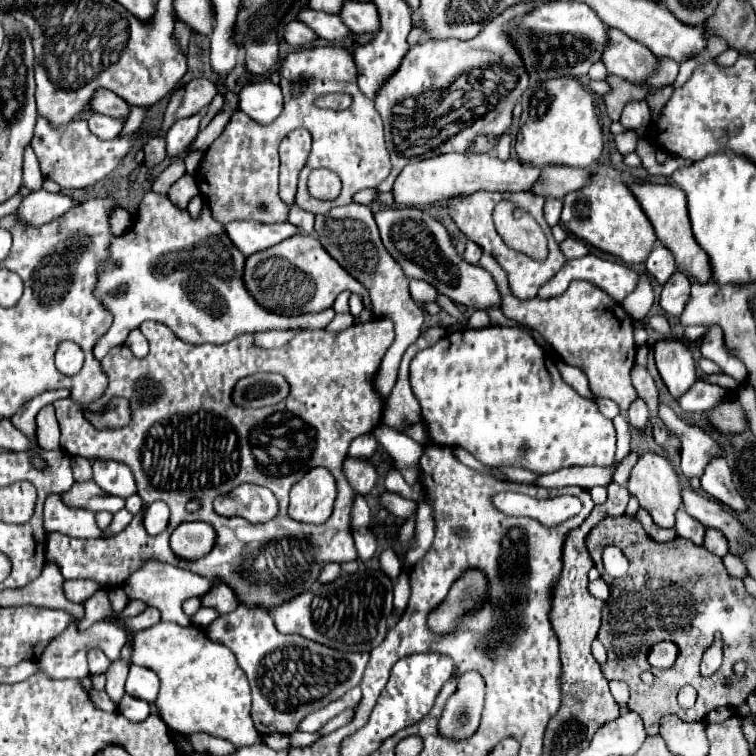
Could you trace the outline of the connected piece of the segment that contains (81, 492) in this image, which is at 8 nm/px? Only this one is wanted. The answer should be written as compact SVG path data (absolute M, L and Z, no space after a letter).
M76 481L66 493L60 495L62 501L66 501L66 505L70 505L72 509L90 509L90 511L108 511L108 513L118 513L120 509L124 509L124 499L120 497L112 497L112 495L104 495L104 491L94 483L94 481Z

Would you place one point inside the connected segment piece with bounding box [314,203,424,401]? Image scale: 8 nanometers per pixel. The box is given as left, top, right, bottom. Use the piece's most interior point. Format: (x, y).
(349, 233)

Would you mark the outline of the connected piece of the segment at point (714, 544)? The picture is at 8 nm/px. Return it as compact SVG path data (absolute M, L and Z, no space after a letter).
M705 527L704 547L720 558L728 552L727 540L722 532L709 527Z

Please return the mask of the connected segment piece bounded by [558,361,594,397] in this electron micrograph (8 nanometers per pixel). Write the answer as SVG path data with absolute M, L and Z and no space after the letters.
M558 361L558 371L560 371L562 379L564 379L576 393L580 393L582 397L594 397L592 391L588 389L588 379L584 377L584 373L582 373L580 369L570 367L570 365L566 365L564 361Z

